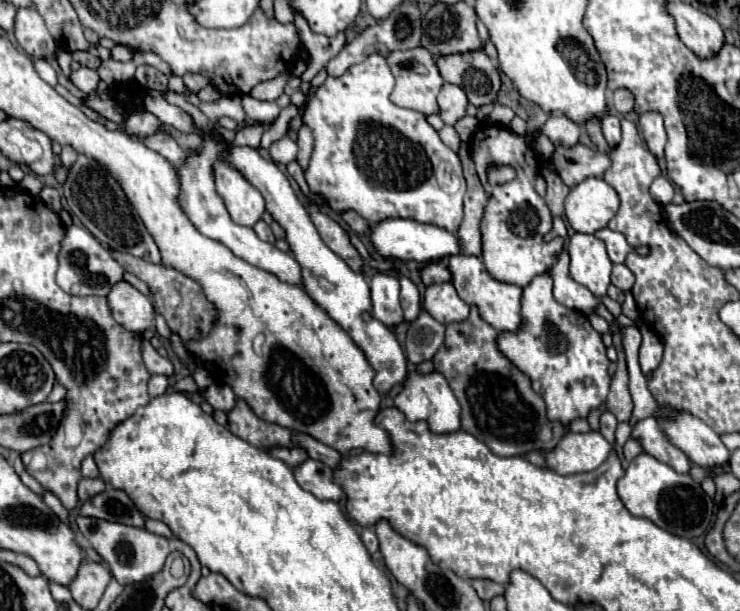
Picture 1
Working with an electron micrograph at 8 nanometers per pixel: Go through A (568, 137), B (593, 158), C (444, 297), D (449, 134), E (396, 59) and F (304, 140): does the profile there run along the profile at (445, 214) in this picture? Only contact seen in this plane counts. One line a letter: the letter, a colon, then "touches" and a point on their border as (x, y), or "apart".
A: apart
B: apart
C: apart
D: touches (444, 142)
E: touches (393, 89)
F: touches (312, 145)

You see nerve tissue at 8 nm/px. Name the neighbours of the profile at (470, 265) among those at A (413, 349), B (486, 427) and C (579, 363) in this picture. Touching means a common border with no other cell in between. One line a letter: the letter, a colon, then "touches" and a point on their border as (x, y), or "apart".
A: apart
B: touches (483, 319)
C: touches (520, 315)

